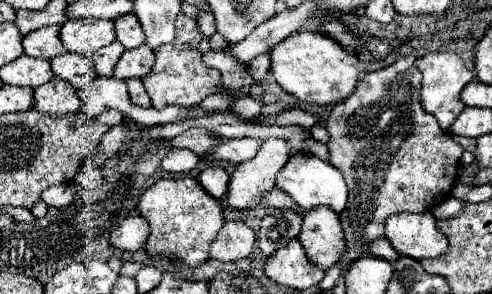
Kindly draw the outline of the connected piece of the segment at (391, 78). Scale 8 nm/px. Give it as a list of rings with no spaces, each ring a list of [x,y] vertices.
[[[405,55],[399,57],[393,65],[367,73],[353,91],[347,101],[337,103],[333,113],[329,115],[325,127],[331,135],[329,159],[331,165],[341,171],[349,187],[349,201],[343,213],[339,215],[343,233],[345,233],[345,255],[341,259],[341,269],[345,271],[351,261],[367,253],[367,243],[377,237],[383,237],[385,219],[391,213],[412,212],[423,213],[437,207],[439,201],[445,201],[451,195],[453,183],[457,183],[457,167],[461,163],[463,147],[447,133],[439,129],[435,117],[423,111],[419,103],[421,91],[421,73],[415,67],[415,57]]]

